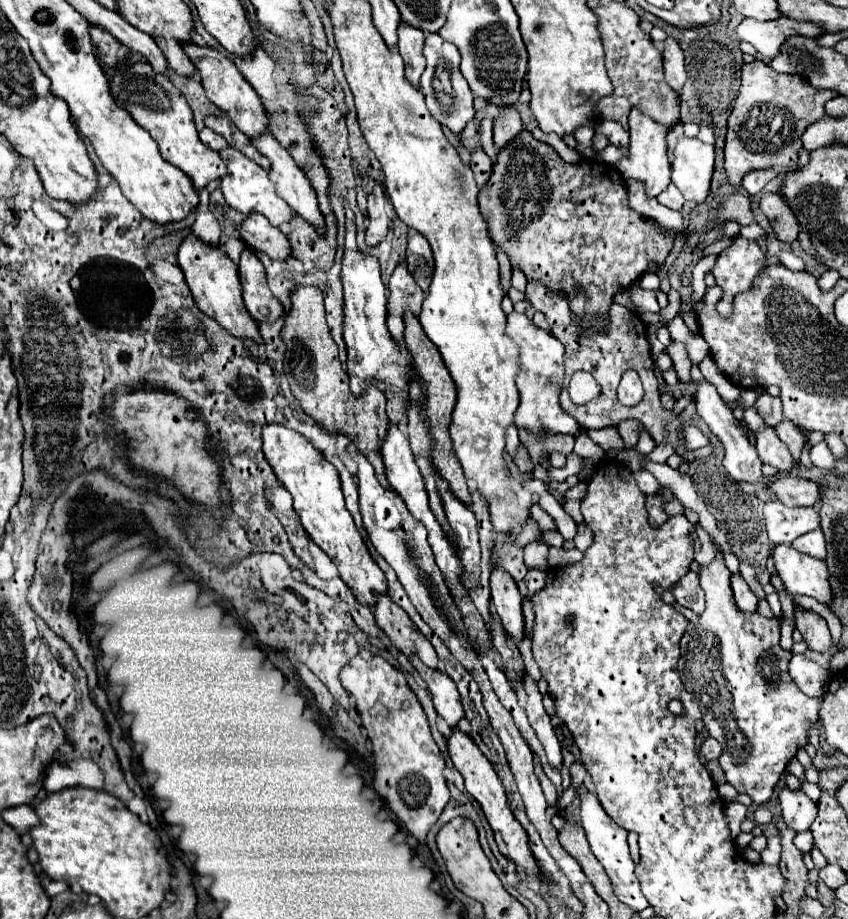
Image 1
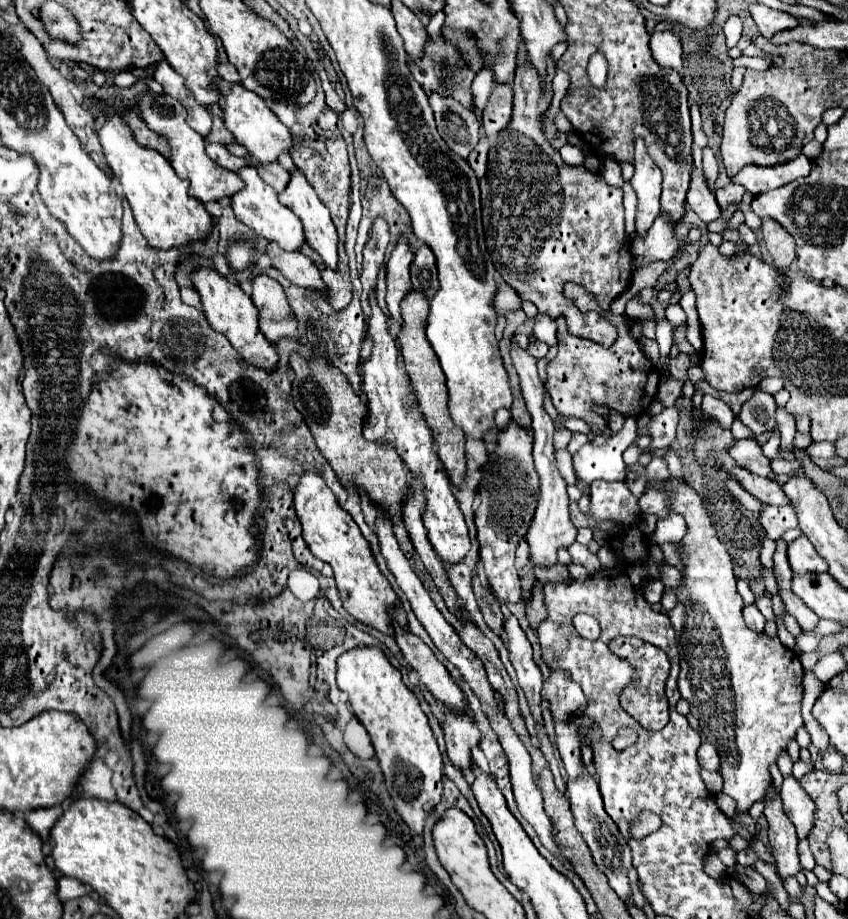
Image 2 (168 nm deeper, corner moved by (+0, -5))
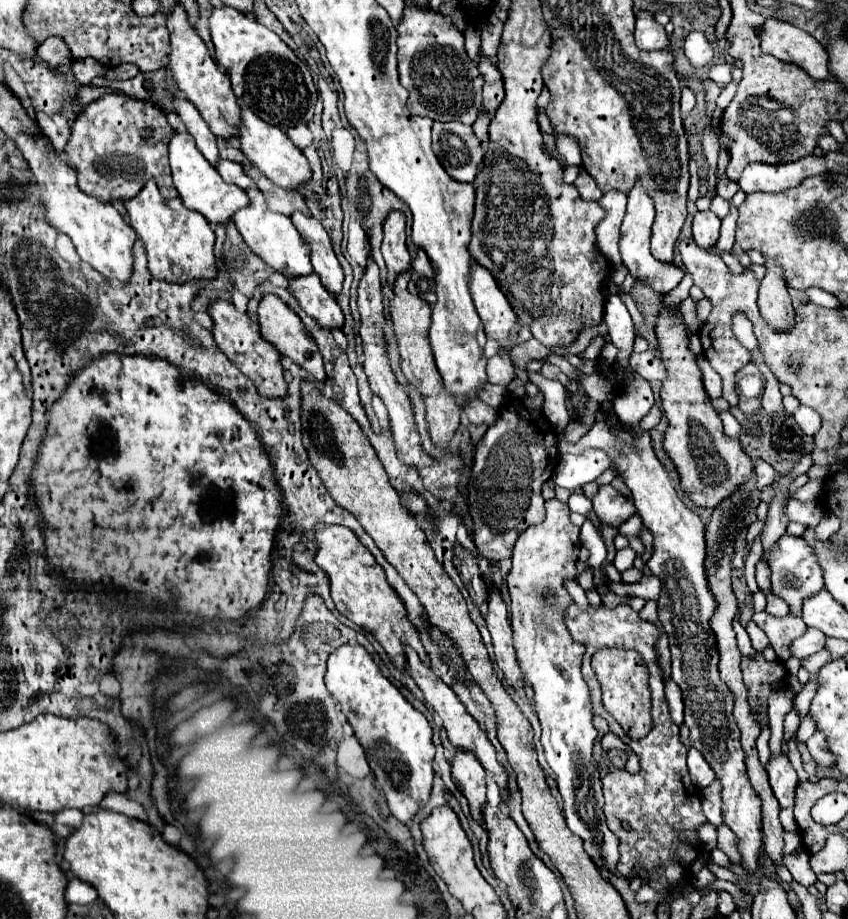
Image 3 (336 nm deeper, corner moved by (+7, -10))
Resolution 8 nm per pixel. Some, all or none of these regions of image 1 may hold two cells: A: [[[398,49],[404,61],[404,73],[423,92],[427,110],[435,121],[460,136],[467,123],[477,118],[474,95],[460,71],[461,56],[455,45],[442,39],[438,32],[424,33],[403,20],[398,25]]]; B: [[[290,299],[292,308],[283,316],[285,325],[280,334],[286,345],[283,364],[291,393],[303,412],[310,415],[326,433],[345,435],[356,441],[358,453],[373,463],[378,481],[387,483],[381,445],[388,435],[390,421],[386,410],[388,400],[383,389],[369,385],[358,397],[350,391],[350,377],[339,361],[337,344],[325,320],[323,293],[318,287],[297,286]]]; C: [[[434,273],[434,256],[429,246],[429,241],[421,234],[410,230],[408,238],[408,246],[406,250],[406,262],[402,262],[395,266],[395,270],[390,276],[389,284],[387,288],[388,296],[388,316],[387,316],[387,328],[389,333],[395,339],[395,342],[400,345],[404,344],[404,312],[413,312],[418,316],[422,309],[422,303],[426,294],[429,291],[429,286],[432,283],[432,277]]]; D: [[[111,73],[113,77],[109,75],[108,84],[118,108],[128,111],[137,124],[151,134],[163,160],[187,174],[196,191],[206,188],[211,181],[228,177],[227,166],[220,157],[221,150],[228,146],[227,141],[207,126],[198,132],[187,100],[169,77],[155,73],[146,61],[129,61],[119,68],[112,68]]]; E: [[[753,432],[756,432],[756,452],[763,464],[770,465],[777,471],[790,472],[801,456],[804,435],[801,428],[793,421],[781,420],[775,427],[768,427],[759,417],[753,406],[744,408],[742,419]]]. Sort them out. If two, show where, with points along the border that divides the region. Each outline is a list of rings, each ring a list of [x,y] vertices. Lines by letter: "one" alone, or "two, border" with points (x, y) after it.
A: two, border (426, 34), (423, 46), (425, 65), (420, 75), (420, 87)
B: one
C: two, border (406, 262), (408, 272), (425, 294)
D: two, border (199, 132), (198, 137), (200, 140), (219, 152)
E: two, border (774, 428), (776, 436), (797, 460)

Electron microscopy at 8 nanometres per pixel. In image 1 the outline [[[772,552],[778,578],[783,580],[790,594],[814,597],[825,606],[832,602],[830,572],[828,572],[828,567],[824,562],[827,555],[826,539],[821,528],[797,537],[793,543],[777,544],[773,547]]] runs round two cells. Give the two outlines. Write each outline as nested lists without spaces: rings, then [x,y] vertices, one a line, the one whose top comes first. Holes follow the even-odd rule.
[[[821,528],[797,537],[793,543],[790,543],[790,546],[793,546],[796,551],[819,560],[824,560],[827,555],[826,539]]]
[[[777,544],[772,552],[778,578],[790,594],[814,597],[825,606],[832,602],[830,572],[824,560],[796,551],[790,544]]]

